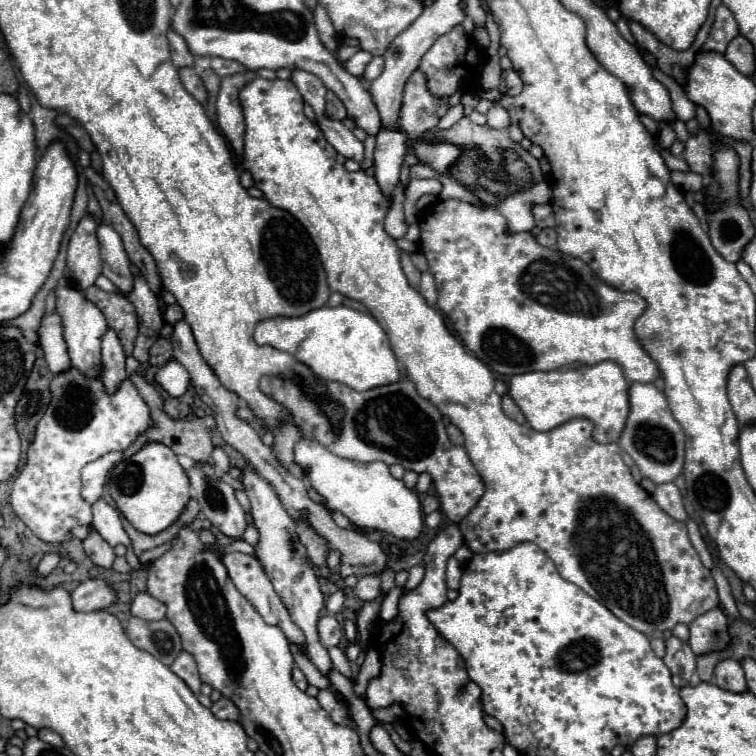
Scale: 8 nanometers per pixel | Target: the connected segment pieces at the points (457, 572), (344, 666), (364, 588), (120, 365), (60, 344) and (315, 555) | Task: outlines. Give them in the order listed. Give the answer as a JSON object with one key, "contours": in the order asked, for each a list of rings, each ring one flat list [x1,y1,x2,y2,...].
{"contours":[[[451,556,447,562,447,586,457,590,459,588,459,580,461,580,461,564]],[[333,646,333,648,329,648,329,656,331,656,331,662,333,662,333,668,339,670,343,676,351,678,351,668,349,668,349,660,347,660,345,652,339,646]],[[371,574,371,576,363,576,359,578,357,586,355,586,355,594,367,602,367,600,373,600,381,594,381,578,377,574]],[[107,328,101,340,101,358,103,358,103,382,107,386,107,392,115,392,117,384,127,378,125,374,125,352,121,346,121,340,113,328]],[[57,312,43,316,41,328,39,328,39,346,45,354,49,370,53,374,59,374,63,370,67,370,67,366,71,366,67,346,65,346,65,340,63,340,61,318,59,318]],[[305,522,297,524,299,540,307,546,307,556,315,566,323,566,323,556,327,556,327,542,319,538]]]}

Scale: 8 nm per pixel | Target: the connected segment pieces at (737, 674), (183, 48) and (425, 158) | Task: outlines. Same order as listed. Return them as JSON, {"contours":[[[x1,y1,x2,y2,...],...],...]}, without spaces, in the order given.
{"contours":[[[725,658,715,666,715,684,723,690,731,690,731,692,745,692,747,684,745,684,745,674,743,668,737,660]],[[169,28,169,30,167,30,167,40,169,40,169,46,171,46,171,62,173,62,177,68,193,66,193,64,195,64,195,56,189,52,183,36,179,36,173,28]],[[411,140,411,148,415,150,415,156,421,160,421,164,429,164,431,168,443,174,459,158,459,148,445,144,445,142]]]}

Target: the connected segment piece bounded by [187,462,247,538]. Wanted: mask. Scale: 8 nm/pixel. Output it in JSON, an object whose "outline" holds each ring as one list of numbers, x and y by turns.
{"outline":[[197,462,187,472,191,498,201,504,201,512,225,536,241,538,247,526,245,512,235,498,233,488,221,480,217,468,207,462]]}

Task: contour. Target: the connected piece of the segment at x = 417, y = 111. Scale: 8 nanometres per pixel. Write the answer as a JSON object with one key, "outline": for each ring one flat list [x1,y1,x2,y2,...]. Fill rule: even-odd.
{"outline":[[419,74,419,78,407,80,399,128,411,138,419,138,423,132,435,128,447,110,449,106,445,104,445,100,431,96,425,86,425,76]]}

